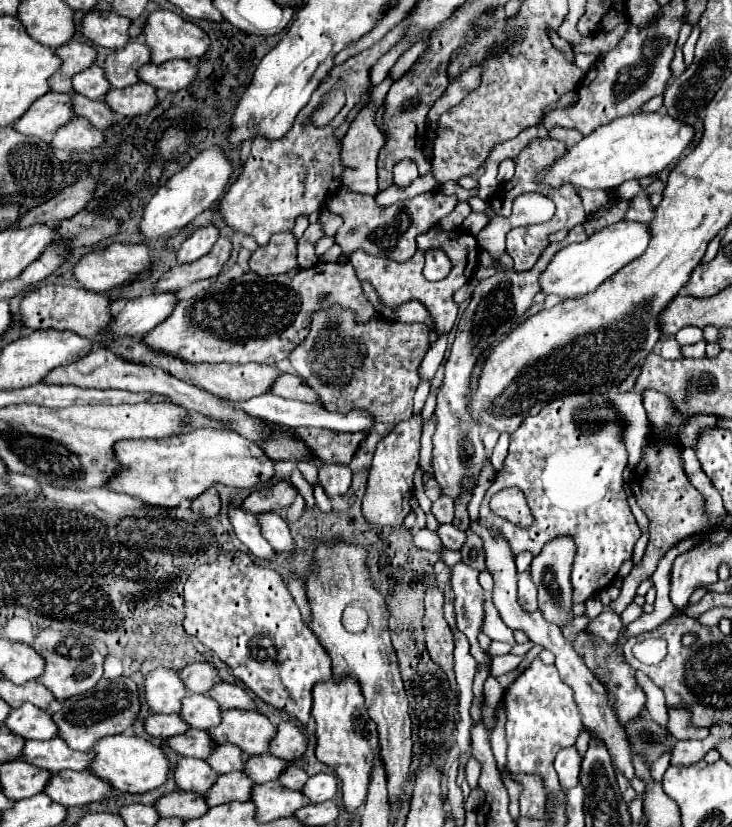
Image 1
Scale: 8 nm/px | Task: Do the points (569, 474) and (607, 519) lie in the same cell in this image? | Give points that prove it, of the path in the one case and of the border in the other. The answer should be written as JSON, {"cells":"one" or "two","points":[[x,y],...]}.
{"cells":"one","points":[[592,497]]}

